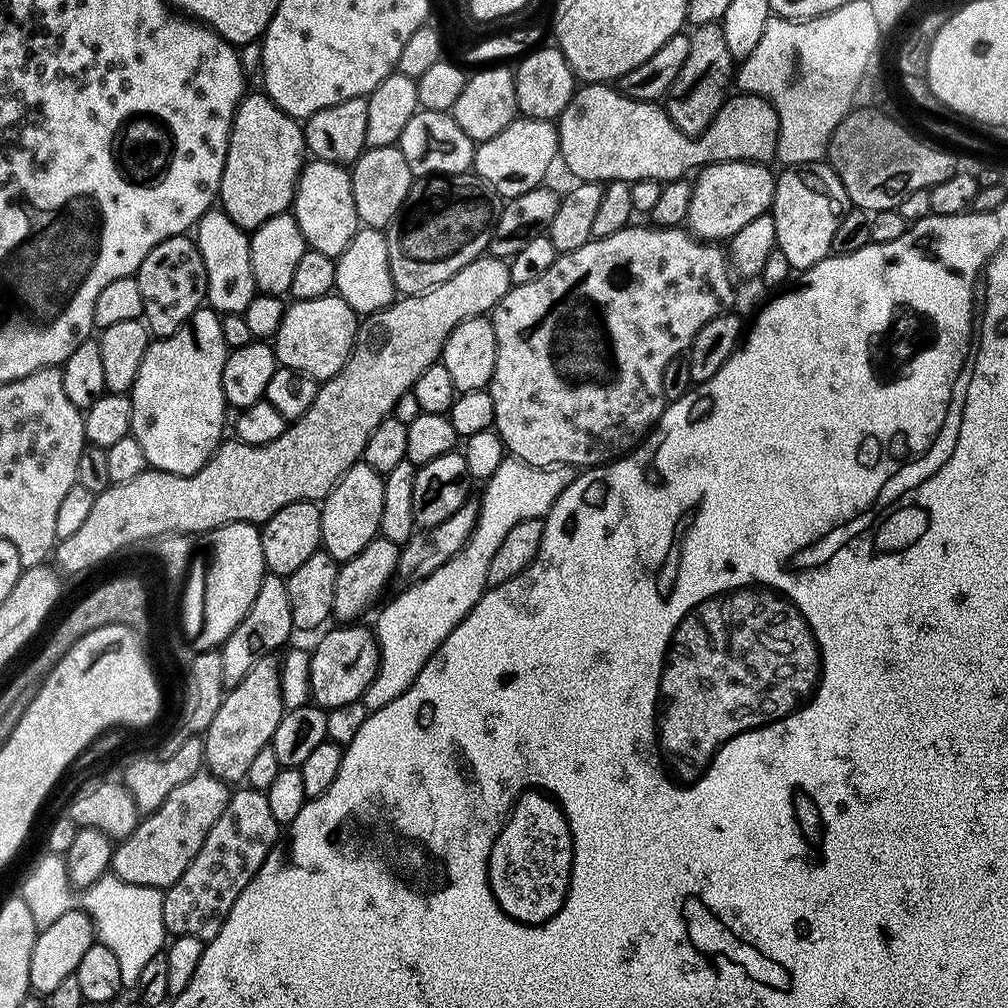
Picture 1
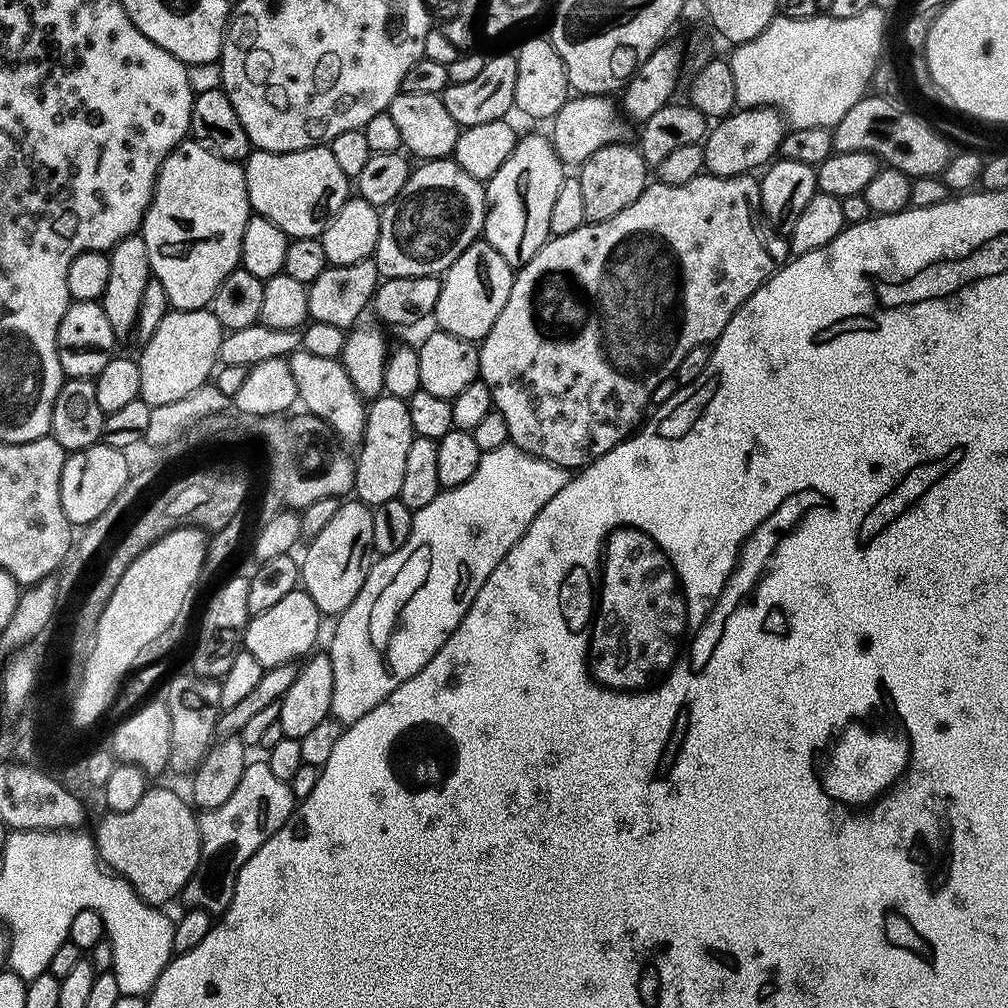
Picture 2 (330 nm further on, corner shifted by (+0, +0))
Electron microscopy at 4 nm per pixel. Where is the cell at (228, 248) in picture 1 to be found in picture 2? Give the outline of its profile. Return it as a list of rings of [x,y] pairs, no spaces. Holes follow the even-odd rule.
[[[185,138],[168,153],[156,176],[152,201],[144,211],[142,235],[151,275],[160,283],[175,311],[198,310],[211,305],[219,284],[240,264],[242,234],[246,234],[249,215],[246,178],[243,167],[237,161],[218,158],[218,154],[206,150],[206,146],[191,138]]]

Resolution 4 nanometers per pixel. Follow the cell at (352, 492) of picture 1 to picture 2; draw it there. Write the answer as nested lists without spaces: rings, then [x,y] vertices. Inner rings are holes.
[[[355,498],[343,501],[334,514],[334,518],[325,528],[307,541],[302,563],[300,565],[300,578],[303,591],[314,598],[314,606],[325,617],[339,617],[340,613],[354,602],[358,590],[362,590],[362,582],[366,575],[364,555],[372,548],[372,535],[374,534],[374,518],[372,508]]]

